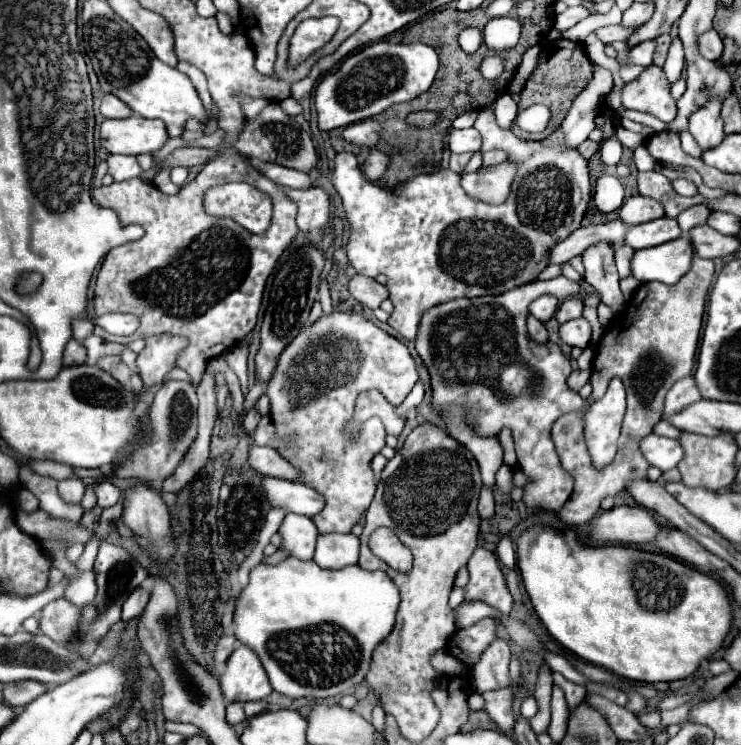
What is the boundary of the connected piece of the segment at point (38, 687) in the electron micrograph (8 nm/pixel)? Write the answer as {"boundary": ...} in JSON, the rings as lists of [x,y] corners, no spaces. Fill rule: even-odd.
{"boundary":[[[19,680],[19,682],[5,684],[3,698],[5,698],[5,704],[9,706],[27,706],[45,690],[47,690],[47,684],[41,684],[37,680]]]}

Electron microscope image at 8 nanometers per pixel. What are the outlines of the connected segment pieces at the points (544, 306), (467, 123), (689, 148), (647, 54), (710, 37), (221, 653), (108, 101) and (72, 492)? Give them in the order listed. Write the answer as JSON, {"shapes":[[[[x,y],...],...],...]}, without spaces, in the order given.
{"shapes":[[[[545,294],[545,296],[541,296],[541,298],[537,298],[537,300],[531,302],[529,312],[531,312],[535,318],[539,318],[539,320],[545,322],[545,320],[549,320],[549,318],[555,314],[557,304],[559,304],[559,300],[557,300],[555,296]]],[[[467,110],[467,112],[463,112],[463,114],[453,122],[453,128],[470,128],[474,125],[475,118],[477,118],[477,110]]],[[[689,130],[679,132],[679,138],[681,138],[681,146],[683,146],[683,150],[685,150],[687,154],[691,154],[691,156],[695,156],[695,158],[701,158],[701,148],[699,148],[699,144],[695,142],[695,138],[691,136]]],[[[655,40],[641,42],[629,50],[629,56],[621,62],[621,66],[629,64],[639,64],[639,66],[651,66],[653,62],[653,52],[655,52]]],[[[715,30],[699,36],[699,50],[707,60],[719,60],[723,54],[723,42]]],[[[223,636],[219,642],[217,642],[217,650],[215,650],[215,662],[217,664],[223,664],[231,652],[237,648],[237,638],[235,636]]],[[[105,94],[101,102],[101,114],[105,118],[129,118],[133,116],[133,110],[127,104],[123,104],[117,96]]],[[[69,478],[59,482],[59,496],[69,504],[79,504],[85,492],[85,484],[79,478]]]]}

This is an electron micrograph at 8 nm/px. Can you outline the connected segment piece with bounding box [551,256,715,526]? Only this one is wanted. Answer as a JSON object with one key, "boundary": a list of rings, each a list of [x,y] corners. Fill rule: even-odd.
{"boundary":[[[695,256],[689,272],[677,284],[673,286],[661,282],[641,284],[639,290],[633,294],[633,298],[627,302],[625,310],[613,318],[609,328],[601,336],[591,374],[593,392],[585,402],[593,404],[597,398],[601,398],[601,392],[607,388],[611,376],[619,376],[627,388],[627,414],[623,420],[619,452],[615,460],[603,470],[597,470],[591,464],[591,456],[587,452],[583,436],[585,426],[583,410],[563,414],[553,424],[551,436],[555,448],[559,450],[563,468],[575,474],[575,490],[559,512],[559,518],[565,526],[581,526],[589,522],[597,514],[603,498],[619,494],[621,490],[627,488],[629,482],[647,478],[649,462],[643,458],[639,442],[647,434],[651,434],[653,426],[661,420],[667,390],[679,378],[685,378],[693,372],[699,330],[703,324],[705,298],[713,282],[713,274],[715,274],[713,260]]]}

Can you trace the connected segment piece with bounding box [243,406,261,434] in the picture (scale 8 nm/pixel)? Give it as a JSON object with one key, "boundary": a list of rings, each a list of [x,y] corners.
{"boundary":[[[255,406],[245,414],[245,418],[243,418],[243,426],[245,426],[245,430],[247,430],[249,434],[253,434],[253,430],[255,430],[255,426],[257,426],[259,418],[261,418],[261,414],[257,412]]]}

